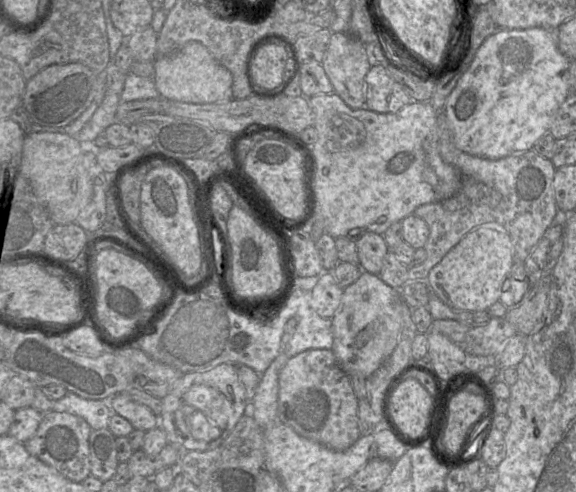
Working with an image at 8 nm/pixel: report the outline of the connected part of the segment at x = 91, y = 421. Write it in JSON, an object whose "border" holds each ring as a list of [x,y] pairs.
{"border":[[[68,392],[64,398],[53,402],[52,410],[55,412],[67,412],[77,415],[83,418],[92,430],[109,429],[109,421],[112,415],[115,414],[108,401],[85,399],[70,392]]]}

